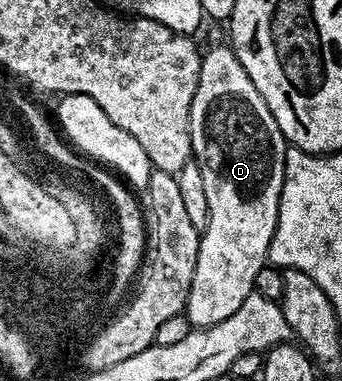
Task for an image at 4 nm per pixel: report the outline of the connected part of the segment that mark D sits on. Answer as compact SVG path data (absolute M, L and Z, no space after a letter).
M228 46L213 48L202 55L199 86L191 100L189 129L192 159L199 166L199 174L203 174L203 190L207 194L209 211L209 221L201 232L195 278L184 311L190 325L199 329L211 328L231 318L245 299L254 295L255 274L266 267L271 238L277 229L287 141L279 130L279 122L275 122L271 110L267 110L267 102L263 102L259 90L255 90L255 82L247 78L247 70L243 70L239 58Z

